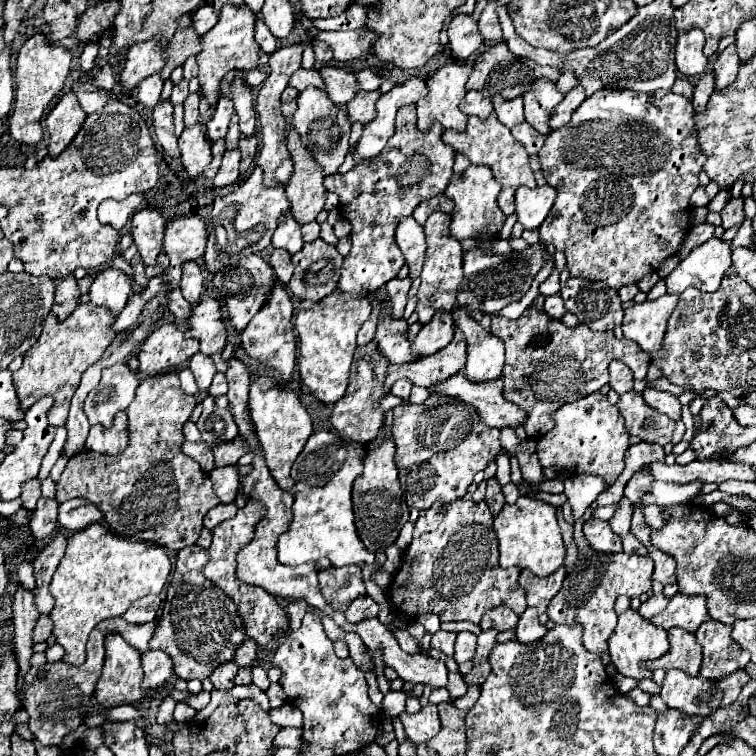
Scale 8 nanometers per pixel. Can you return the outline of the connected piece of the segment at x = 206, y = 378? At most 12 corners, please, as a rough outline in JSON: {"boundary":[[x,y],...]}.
{"boundary":[[211,356],[189,360],[199,390],[207,392],[217,372]]}

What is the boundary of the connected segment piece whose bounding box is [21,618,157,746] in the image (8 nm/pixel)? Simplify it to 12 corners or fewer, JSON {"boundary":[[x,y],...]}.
{"boundary":[[157,622],[97,624],[87,660],[33,666],[21,702],[29,730],[59,746],[79,728],[101,676],[103,638],[149,650]]}

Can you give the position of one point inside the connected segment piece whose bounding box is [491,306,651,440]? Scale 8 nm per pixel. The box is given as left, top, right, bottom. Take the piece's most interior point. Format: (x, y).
(548, 364)

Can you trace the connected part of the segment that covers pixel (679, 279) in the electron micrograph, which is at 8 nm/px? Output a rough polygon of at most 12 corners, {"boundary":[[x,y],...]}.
{"boundary":[[711,238],[665,278],[669,294],[715,292],[731,242]]}

